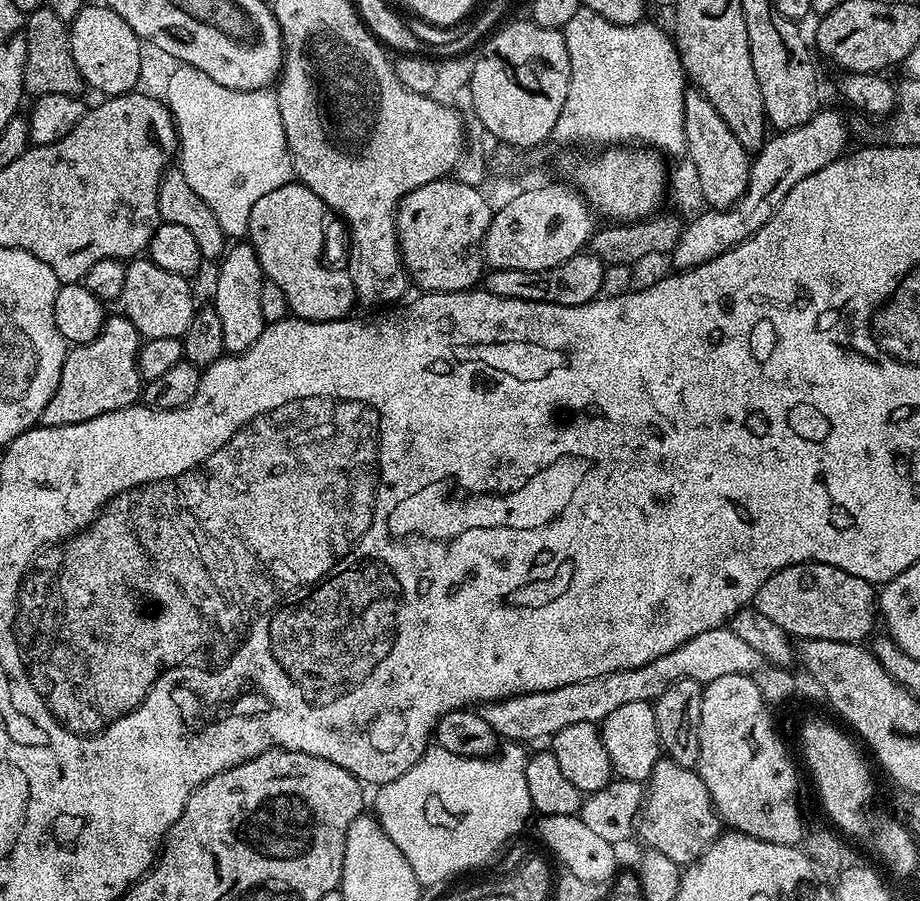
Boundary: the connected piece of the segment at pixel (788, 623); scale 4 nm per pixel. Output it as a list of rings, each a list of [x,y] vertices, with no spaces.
[[[795,564],[778,570],[758,590],[754,601],[759,613],[766,614],[775,625],[800,640],[841,640],[847,644],[867,641],[872,623],[878,620],[878,592],[869,580],[854,578],[846,570],[838,570],[829,564]]]

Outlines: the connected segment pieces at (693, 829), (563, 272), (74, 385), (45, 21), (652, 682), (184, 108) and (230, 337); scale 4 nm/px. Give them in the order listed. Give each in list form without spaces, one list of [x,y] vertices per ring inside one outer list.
[[[661,758],[646,781],[646,795],[642,800],[642,823],[638,828],[638,836],[645,840],[651,851],[666,854],[671,861],[681,866],[693,864],[707,848],[722,834],[722,821],[715,808],[712,807],[710,790],[706,790],[706,782],[702,782],[700,773],[695,768],[678,766],[678,762]]]
[[[581,254],[562,262],[562,266],[554,266],[545,272],[494,268],[483,277],[482,284],[487,292],[498,298],[514,298],[515,300],[544,302],[558,306],[582,306],[601,295],[605,269],[604,261],[597,256]]]
[[[123,314],[109,315],[98,338],[89,344],[77,344],[69,351],[58,378],[58,390],[54,390],[54,398],[46,402],[46,410],[40,415],[39,423],[43,426],[70,426],[76,422],[90,422],[90,418],[98,418],[100,414],[110,414],[137,403],[142,392],[139,362],[141,343],[142,337],[134,322],[130,322]]]
[[[45,6],[27,13],[24,34],[26,36],[25,93],[32,98],[42,94],[80,96],[85,91],[86,85],[78,70],[78,62],[74,62],[69,25],[62,18],[58,18],[54,10]]]
[[[725,626],[706,630],[682,642],[678,650],[662,654],[662,658],[654,658],[654,662],[646,662],[646,666],[574,682],[570,686],[558,686],[554,690],[490,700],[479,705],[478,711],[495,730],[497,737],[505,741],[540,740],[543,736],[555,736],[558,730],[566,730],[566,726],[574,726],[574,722],[599,725],[614,710],[618,710],[618,706],[626,706],[626,702],[655,702],[671,684],[679,680],[697,680],[703,686],[726,674],[756,674],[760,666],[762,659],[757,650],[749,643],[742,642],[730,627]]]
[[[180,64],[169,74],[162,99],[176,124],[178,171],[186,174],[186,182],[190,182],[194,194],[198,194],[214,218],[218,218],[218,226],[222,226],[225,237],[247,237],[254,202],[294,180],[292,155],[286,142],[286,130],[282,130],[282,114],[278,110],[275,91],[268,88],[230,90],[230,86],[221,86],[210,78],[210,74],[202,74],[202,70],[191,64]]]
[[[240,242],[237,248],[229,247],[219,261],[216,272],[216,301],[214,307],[218,318],[222,318],[222,342],[225,353],[245,352],[262,334],[266,327],[262,318],[261,295],[265,282],[264,271],[254,254],[251,244]]]

